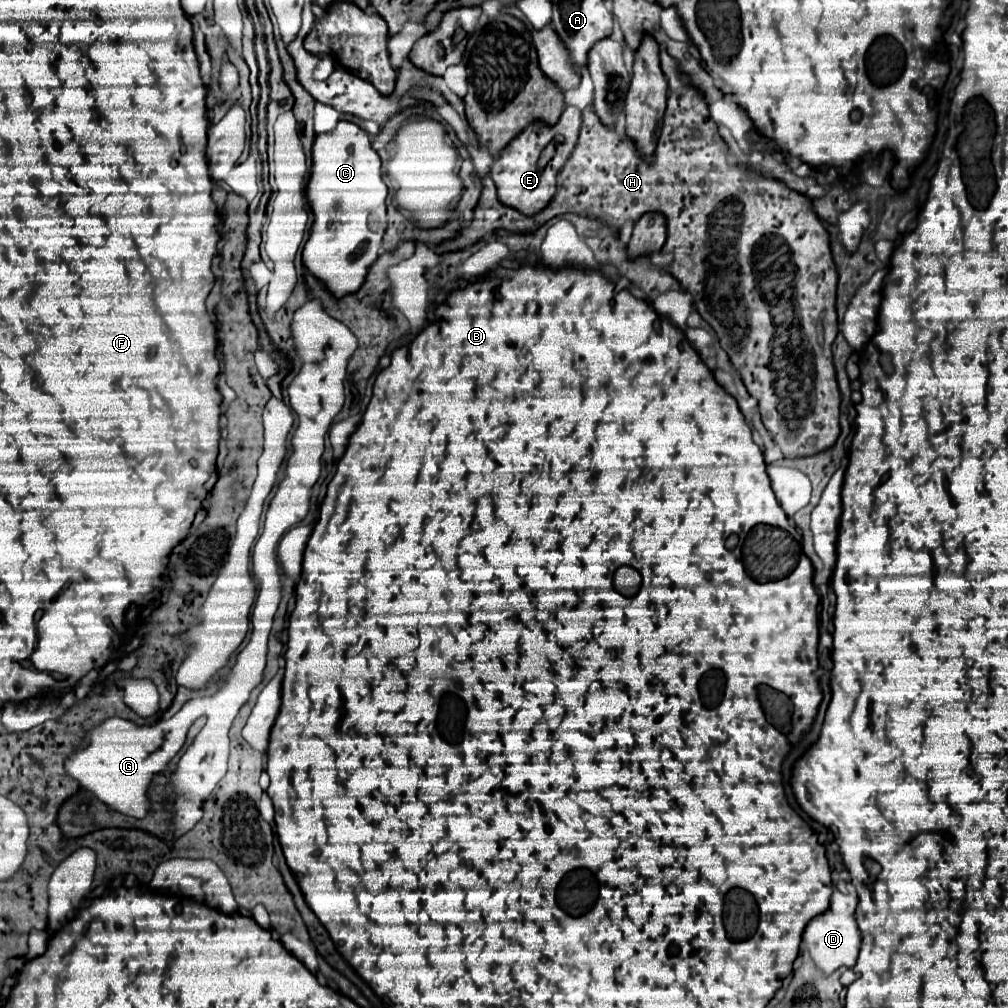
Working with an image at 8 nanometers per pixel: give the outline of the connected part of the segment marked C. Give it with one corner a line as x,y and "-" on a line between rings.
339,121
333,131
317,135
313,143
311,179
307,185
307,199
315,223
303,249
303,265
335,299
357,293
379,257
383,233
387,229
385,197
387,185
381,175
381,159
363,129
355,123

